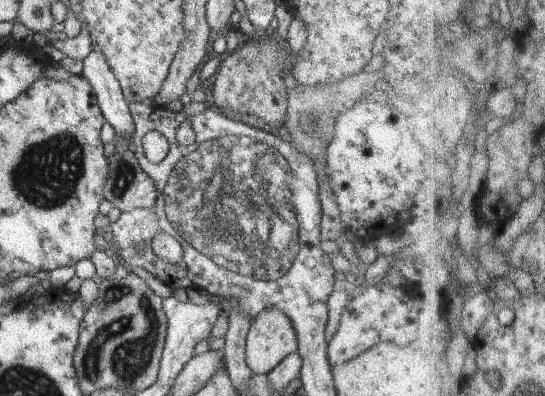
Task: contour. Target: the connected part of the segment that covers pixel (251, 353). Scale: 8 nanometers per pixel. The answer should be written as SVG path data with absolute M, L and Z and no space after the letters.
M264 309L253 317L246 337L246 364L253 374L265 374L283 358L298 351L298 335L291 320L278 309Z

